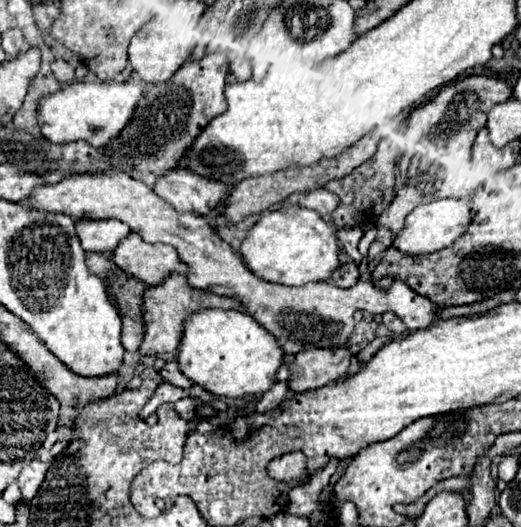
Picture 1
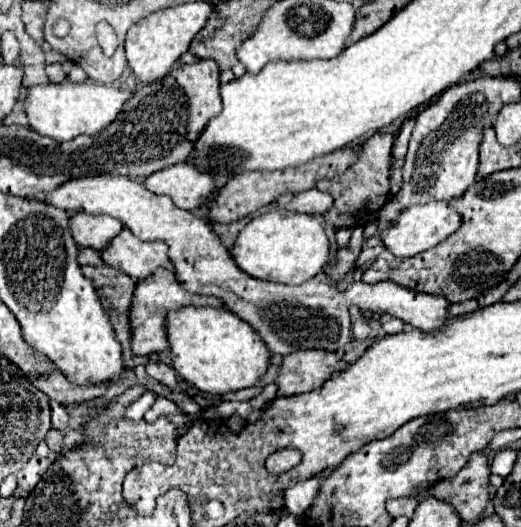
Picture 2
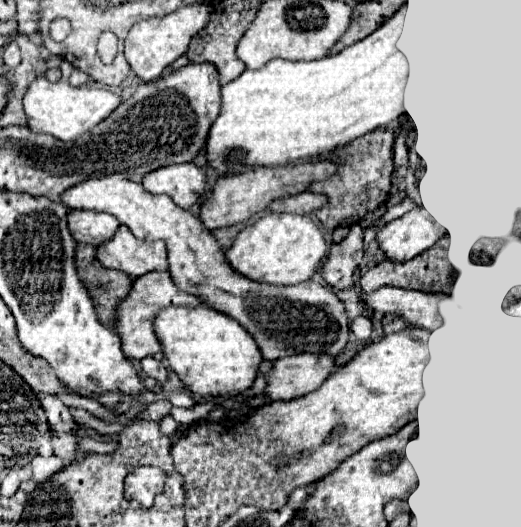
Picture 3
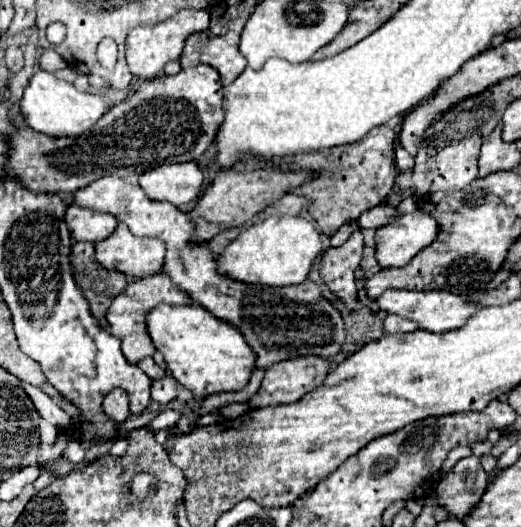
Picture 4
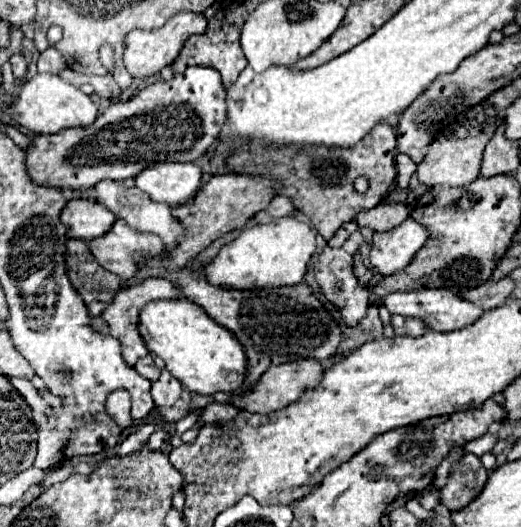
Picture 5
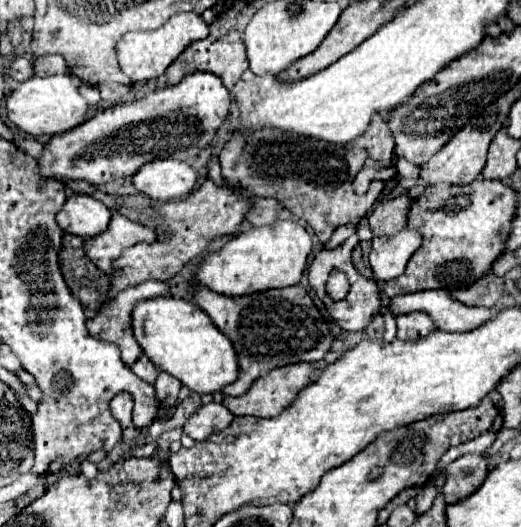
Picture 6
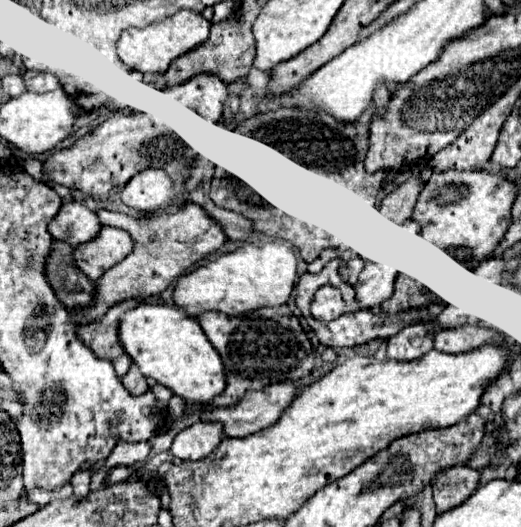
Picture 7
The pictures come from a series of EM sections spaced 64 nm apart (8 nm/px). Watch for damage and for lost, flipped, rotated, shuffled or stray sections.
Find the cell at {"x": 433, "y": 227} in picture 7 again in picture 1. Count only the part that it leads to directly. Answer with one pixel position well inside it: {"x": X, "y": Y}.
{"x": 515, "y": 214}

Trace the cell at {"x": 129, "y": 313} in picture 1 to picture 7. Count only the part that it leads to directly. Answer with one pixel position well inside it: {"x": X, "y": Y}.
{"x": 74, "y": 289}

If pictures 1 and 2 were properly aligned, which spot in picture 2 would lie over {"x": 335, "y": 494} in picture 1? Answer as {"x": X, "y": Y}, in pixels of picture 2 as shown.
{"x": 330, "y": 492}

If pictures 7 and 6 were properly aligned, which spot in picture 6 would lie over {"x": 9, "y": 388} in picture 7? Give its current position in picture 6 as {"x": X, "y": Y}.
{"x": 15, "y": 377}

